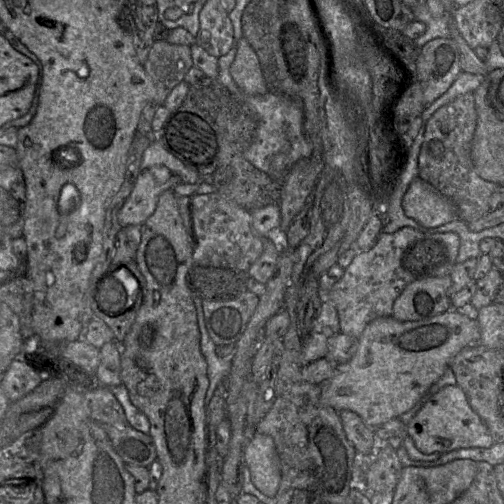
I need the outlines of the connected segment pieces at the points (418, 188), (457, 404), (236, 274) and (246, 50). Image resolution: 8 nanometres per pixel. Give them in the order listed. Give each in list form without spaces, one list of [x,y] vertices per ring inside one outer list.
[[[420,177],[408,187],[403,198],[403,209],[408,217],[426,228],[435,228],[459,218],[452,201]]]
[[[457,384],[443,387],[434,394],[407,424],[409,435],[423,453],[446,453],[462,448],[489,448],[494,441],[478,414],[471,408],[466,394]]]
[[[193,265],[187,274],[187,285],[200,298],[224,301],[247,290],[248,272],[229,268]]]
[[[246,38],[236,41],[236,55],[230,66],[230,74],[237,86],[247,95],[263,95],[268,92],[256,52]]]

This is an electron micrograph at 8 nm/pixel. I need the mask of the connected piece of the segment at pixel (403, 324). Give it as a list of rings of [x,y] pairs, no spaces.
[[[455,308],[440,315],[419,321],[398,321],[393,316],[372,320],[358,338],[354,356],[341,367],[335,367],[333,376],[321,384],[320,404],[338,412],[350,410],[358,414],[371,428],[410,410],[450,367],[452,359],[463,348],[480,343],[480,328],[476,319]]]

